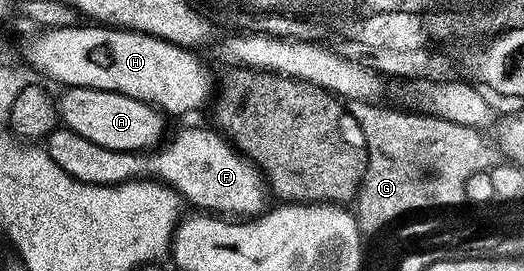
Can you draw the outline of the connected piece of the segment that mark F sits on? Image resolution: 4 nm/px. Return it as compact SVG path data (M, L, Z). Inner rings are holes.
M58 126L44 141L43 147L49 153L51 162L59 166L59 170L67 170L71 178L88 184L122 184L128 180L160 180L163 184L180 193L182 199L195 204L196 209L206 210L211 214L228 214L233 218L253 218L266 211L265 199L270 199L271 193L267 187L264 172L256 168L243 153L238 152L232 140L221 135L216 127L181 128L173 137L170 135L156 150L144 152L116 152L103 146L95 146L95 142L87 142L70 128Z

